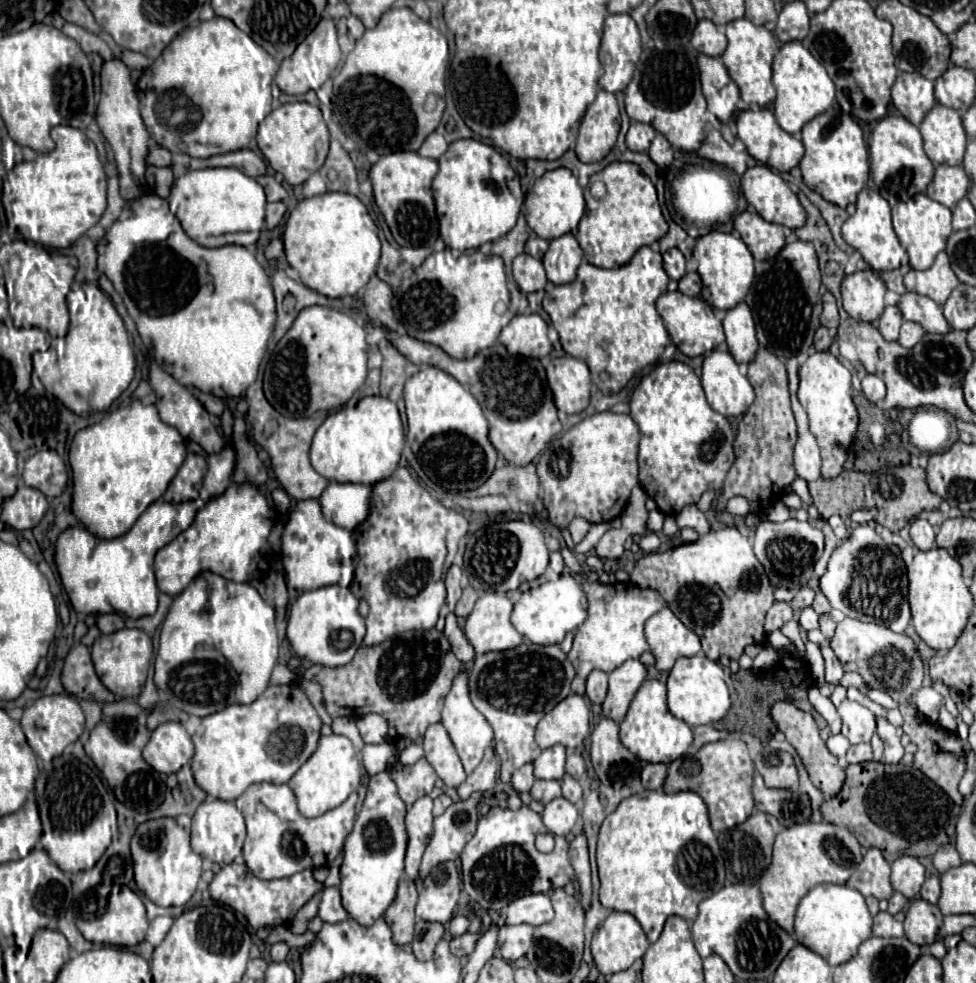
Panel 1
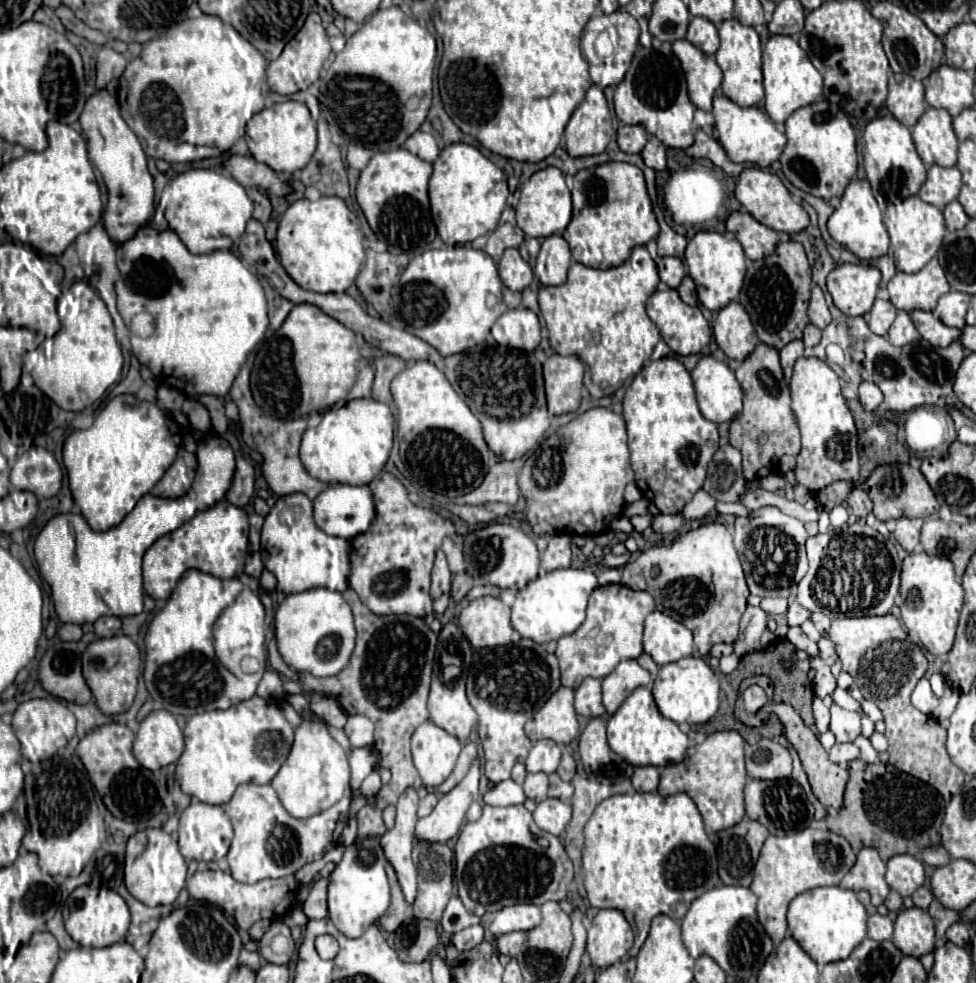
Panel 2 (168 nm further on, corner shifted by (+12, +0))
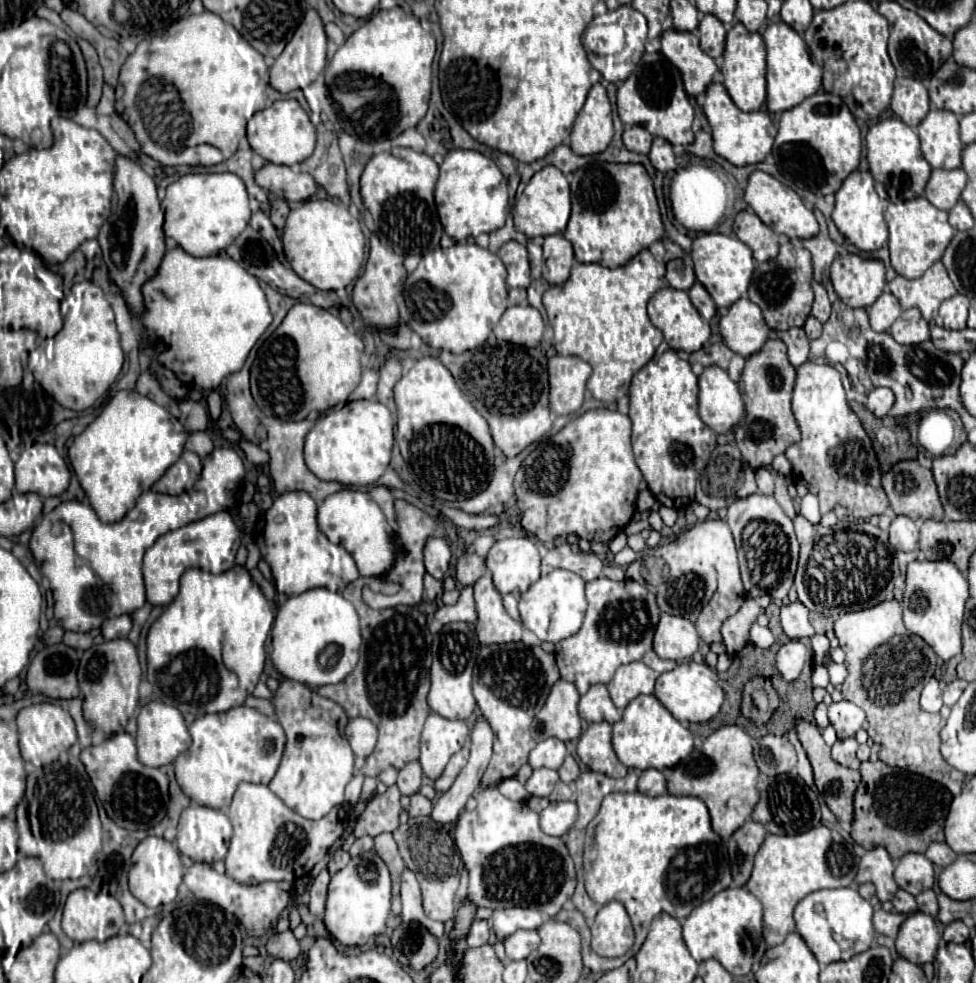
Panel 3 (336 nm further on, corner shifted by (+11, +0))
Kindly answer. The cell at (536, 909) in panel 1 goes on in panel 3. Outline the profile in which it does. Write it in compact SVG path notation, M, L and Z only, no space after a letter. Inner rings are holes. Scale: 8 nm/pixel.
M497 909L493 915L493 931L499 941L513 935L519 929L537 929L543 923L543 915L537 909Z

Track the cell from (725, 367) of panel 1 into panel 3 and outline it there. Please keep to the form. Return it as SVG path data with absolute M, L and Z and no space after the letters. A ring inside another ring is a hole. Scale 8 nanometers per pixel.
M717 365L699 375L699 417L715 433L731 431L745 413L737 383Z

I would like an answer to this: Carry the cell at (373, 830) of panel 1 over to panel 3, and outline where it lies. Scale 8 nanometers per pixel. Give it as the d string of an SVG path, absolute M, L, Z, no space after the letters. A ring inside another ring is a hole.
M365 851L359 859L351 859L329 883L325 927L341 945L363 945L369 937L385 931L391 913L391 879L389 871L375 851Z

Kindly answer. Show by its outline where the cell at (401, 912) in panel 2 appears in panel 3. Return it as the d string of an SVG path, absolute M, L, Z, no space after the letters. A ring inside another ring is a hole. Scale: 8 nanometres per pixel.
M381 833L375 837L375 849L381 855L381 859L385 861L385 865L389 867L391 873L391 881L393 881L393 905L391 911L395 917L401 915L401 899L399 899L399 881L401 881L401 871L405 869L405 861L397 851L397 843L393 841L391 833Z

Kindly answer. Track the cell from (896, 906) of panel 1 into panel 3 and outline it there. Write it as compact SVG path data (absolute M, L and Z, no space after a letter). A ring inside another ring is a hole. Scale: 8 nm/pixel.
M897 889L895 897L893 897L893 907L895 907L897 913L913 913L913 911L917 911L915 897L909 895L909 893L903 891L903 889Z

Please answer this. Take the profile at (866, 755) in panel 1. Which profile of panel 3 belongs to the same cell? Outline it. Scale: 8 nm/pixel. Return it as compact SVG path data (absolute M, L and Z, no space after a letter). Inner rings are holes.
M855 737L849 739L837 739L837 743L833 745L833 759L845 767L849 767L851 763L855 763L855 751L857 751L859 743L855 741Z

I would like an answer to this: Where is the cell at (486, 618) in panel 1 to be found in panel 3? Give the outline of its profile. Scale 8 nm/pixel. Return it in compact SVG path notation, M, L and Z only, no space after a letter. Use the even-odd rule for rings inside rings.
M485 573L475 583L475 605L477 605L475 635L479 643L491 645L521 639L523 627L505 611L501 603L501 593L495 589L489 573Z

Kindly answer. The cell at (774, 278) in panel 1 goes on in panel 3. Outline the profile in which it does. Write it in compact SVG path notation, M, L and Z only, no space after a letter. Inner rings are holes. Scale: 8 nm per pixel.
M785 243L781 245L781 251L775 259L765 261L765 263L755 263L747 297L761 309L769 329L787 331L791 327L803 327L813 305L811 279L813 279L811 253L805 247Z

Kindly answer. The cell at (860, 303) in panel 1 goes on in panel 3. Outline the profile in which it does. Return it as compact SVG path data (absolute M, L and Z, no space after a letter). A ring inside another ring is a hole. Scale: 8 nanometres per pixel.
M843 255L837 257L831 265L831 283L845 305L867 309L883 293L885 267L877 259Z

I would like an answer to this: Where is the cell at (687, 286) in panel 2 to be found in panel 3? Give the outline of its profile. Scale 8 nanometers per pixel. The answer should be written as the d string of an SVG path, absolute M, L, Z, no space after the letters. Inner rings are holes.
M693 283L693 287L687 291L687 295L689 295L689 299L691 299L691 303L693 303L693 307L701 313L701 317L705 319L705 321L709 321L713 315L715 315L715 305L713 305L713 299L711 299L711 295L705 291L705 287L701 285L701 283Z

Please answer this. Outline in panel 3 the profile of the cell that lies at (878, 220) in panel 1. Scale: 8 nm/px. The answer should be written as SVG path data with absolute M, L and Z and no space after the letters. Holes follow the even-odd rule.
M853 171L847 179L845 179L845 183L841 185L841 189L835 193L835 209L833 209L833 215L831 215L831 219L833 219L833 223L837 225L837 229L839 229L839 233L849 241L849 243L853 243L857 249L861 249L861 251L877 251L877 249L881 249L885 243L887 243L887 239L889 239L889 231L887 231L887 223L885 223L885 219L883 219L883 211L885 217L885 211L887 211L887 205L882 205L882 199L877 197L877 191L875 191L875 187L873 187L873 177L869 175L869 171Z

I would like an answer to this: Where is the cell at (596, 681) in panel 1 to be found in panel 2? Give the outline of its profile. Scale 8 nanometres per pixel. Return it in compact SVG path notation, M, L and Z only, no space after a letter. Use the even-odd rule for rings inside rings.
M584 679L582 685L576 689L576 713L582 717L602 717L606 715L606 709L602 705L602 689L600 689L602 681L600 679Z

